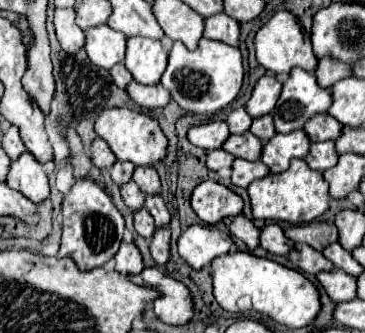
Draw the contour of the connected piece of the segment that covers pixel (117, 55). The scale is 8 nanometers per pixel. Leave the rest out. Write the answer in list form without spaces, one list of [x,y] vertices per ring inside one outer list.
[[[96,25],[86,31],[86,45],[84,45],[90,61],[102,69],[114,67],[124,59],[126,51],[126,37],[120,31],[110,29],[108,25]]]

